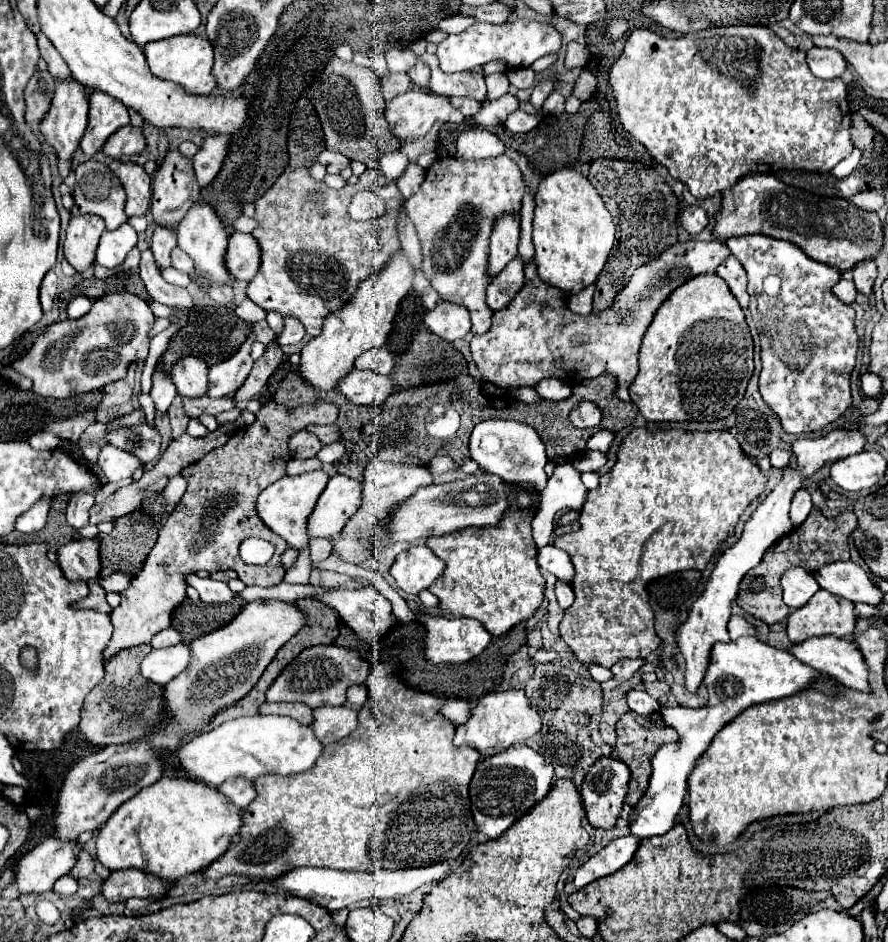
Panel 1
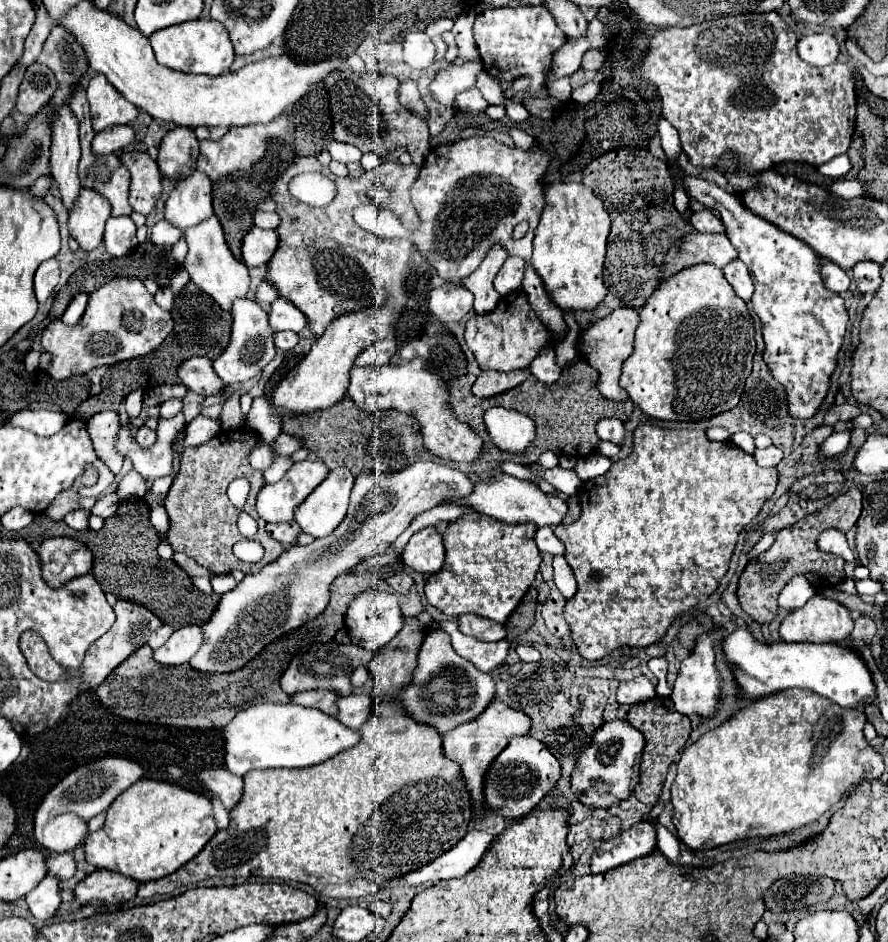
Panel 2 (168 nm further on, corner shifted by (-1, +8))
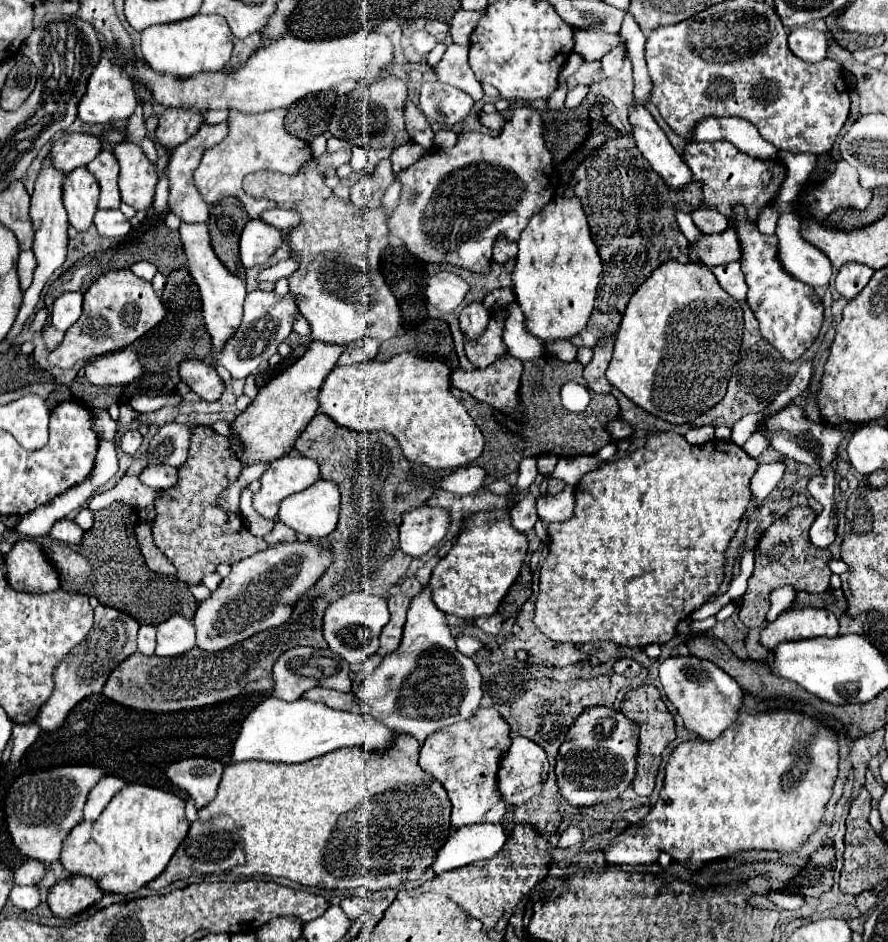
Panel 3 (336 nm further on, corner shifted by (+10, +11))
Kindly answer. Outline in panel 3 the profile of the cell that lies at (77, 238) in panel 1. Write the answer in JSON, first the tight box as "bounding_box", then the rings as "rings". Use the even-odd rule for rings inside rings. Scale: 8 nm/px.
{"bounding_box":[64,167,98,233],"rings":[[[80,167],[68,173],[64,183],[64,207],[68,211],[70,225],[78,233],[88,231],[92,225],[94,213],[98,209],[98,195],[98,181],[88,169]]]}

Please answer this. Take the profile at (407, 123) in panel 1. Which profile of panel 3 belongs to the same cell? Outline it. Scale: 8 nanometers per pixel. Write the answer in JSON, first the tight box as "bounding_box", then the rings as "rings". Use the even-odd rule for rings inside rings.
{"bounding_box":[434,43,484,103],"rings":[[[454,43],[448,45],[440,63],[434,65],[434,73],[436,73],[438,81],[454,85],[454,87],[470,93],[476,103],[484,97],[482,85],[478,83],[478,79],[474,77],[472,69],[468,65],[468,47],[454,45]]]}

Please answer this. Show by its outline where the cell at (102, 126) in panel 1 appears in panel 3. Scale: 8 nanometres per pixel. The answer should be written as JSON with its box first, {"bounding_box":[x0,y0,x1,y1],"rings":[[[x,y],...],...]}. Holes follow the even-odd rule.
{"bounding_box":[78,57,136,125],"rings":[[[102,57],[96,65],[96,71],[92,71],[92,79],[88,79],[88,87],[84,93],[84,99],[78,103],[78,119],[92,125],[104,125],[112,123],[116,119],[128,119],[136,109],[136,93],[134,83],[128,79],[124,71],[120,71],[108,57]]]}

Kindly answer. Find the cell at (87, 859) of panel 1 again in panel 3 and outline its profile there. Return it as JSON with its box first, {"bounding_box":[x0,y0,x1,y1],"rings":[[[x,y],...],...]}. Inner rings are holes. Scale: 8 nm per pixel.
{"bounding_box":[14,859,46,885],"rings":[[[28,859],[22,867],[14,871],[16,885],[36,885],[44,877],[46,869],[46,863],[36,863],[36,859]]]}

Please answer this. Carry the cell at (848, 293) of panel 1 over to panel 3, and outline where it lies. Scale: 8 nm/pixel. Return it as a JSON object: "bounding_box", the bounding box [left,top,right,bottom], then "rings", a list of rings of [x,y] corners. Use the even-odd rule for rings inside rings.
{"bounding_box":[776,213,832,287],"rings":[[[782,213],[778,219],[776,235],[778,235],[778,259],[782,267],[796,279],[806,285],[822,287],[828,285],[832,277],[830,259],[806,243],[798,233],[800,217],[796,213]]]}

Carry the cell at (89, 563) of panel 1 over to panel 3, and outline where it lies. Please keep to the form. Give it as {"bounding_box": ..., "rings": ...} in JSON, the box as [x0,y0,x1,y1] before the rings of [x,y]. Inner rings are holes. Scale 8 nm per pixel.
{"bounding_box":[4,541,60,593],"rings":[[[18,541],[14,549],[4,555],[8,567],[8,583],[16,591],[28,593],[48,593],[60,587],[60,579],[56,579],[56,571],[44,563],[44,555],[40,555],[40,547],[34,541]]]}

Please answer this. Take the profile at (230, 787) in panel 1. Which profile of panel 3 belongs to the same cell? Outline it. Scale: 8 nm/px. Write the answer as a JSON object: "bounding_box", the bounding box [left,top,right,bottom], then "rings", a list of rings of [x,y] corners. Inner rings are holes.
{"bounding_box":[166,757,222,807],"rings":[[[190,757],[172,763],[166,769],[166,775],[174,785],[184,789],[198,807],[206,807],[220,785],[222,765],[214,759],[206,757]]]}

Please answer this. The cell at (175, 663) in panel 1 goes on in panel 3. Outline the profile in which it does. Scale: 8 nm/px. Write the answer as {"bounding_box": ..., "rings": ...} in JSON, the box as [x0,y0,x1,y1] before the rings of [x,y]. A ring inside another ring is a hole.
{"bounding_box":[156,615,194,657],"rings":[[[174,615],[158,625],[156,655],[174,657],[194,647],[194,625],[182,615]]]}

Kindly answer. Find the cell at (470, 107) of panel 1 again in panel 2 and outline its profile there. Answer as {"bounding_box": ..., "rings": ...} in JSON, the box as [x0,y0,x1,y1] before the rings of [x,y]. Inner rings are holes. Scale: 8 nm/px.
{"bounding_box":[455,88,487,114],"rings":[[[471,88],[471,90],[465,90],[461,92],[457,98],[455,98],[455,108],[459,112],[469,112],[469,114],[477,114],[477,112],[483,112],[487,108],[487,102],[485,98],[481,96],[481,92],[477,88]]]}

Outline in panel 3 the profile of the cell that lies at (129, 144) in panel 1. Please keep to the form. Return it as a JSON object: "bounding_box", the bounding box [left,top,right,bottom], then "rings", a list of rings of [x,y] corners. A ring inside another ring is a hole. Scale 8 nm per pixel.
{"bounding_box":[52,133,102,173],"rings":[[[62,133],[52,143],[54,167],[70,173],[76,167],[84,167],[102,151],[102,141],[96,135],[88,133]]]}

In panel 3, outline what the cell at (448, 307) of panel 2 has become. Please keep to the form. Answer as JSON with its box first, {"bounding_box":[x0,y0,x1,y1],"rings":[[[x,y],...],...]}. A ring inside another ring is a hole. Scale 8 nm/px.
{"bounding_box":[426,271,470,313],"rings":[[[440,271],[428,281],[426,301],[428,305],[444,313],[452,313],[462,305],[468,291],[470,291],[470,285],[460,275],[452,271]]]}

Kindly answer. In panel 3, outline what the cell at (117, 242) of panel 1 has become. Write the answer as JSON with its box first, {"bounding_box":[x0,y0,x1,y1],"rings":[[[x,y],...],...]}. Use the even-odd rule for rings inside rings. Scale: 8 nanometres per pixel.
{"bounding_box":[94,209,130,237],"rings":[[[108,209],[108,211],[96,211],[94,225],[102,237],[124,237],[130,233],[130,221],[124,217],[120,209]]]}

